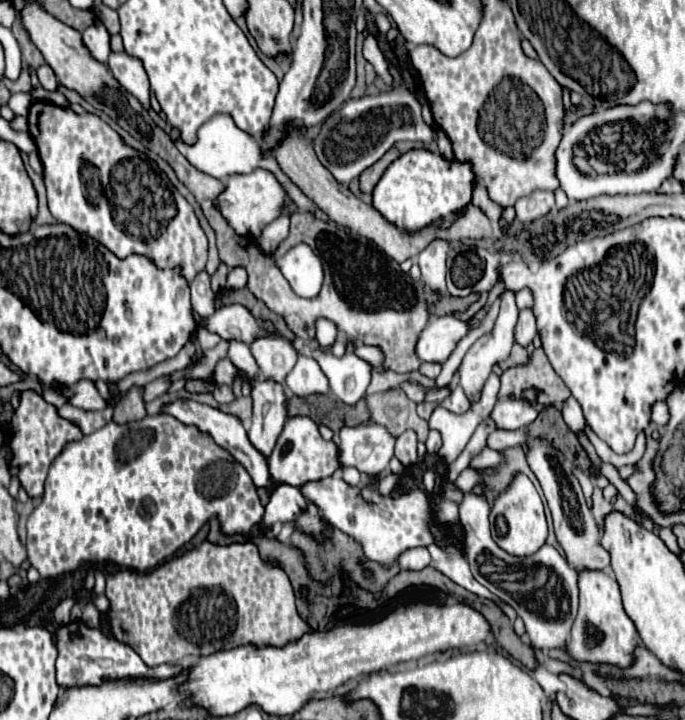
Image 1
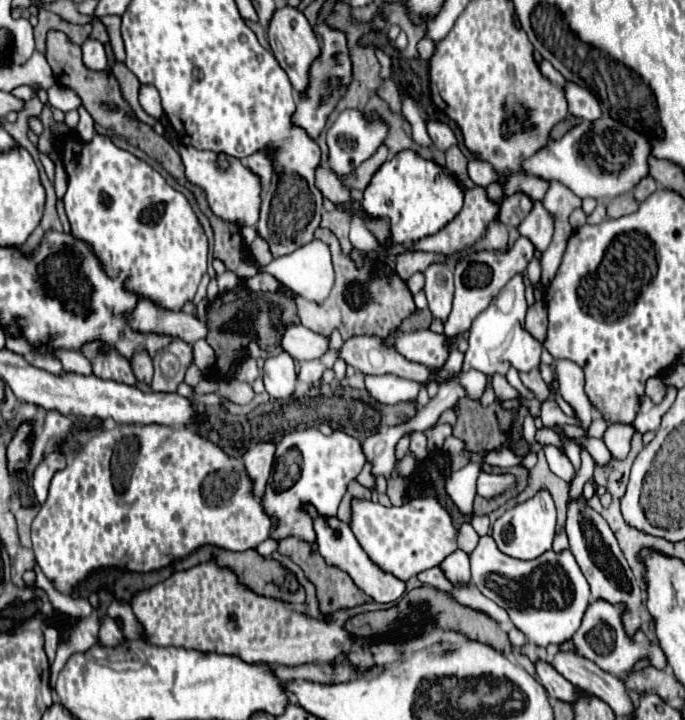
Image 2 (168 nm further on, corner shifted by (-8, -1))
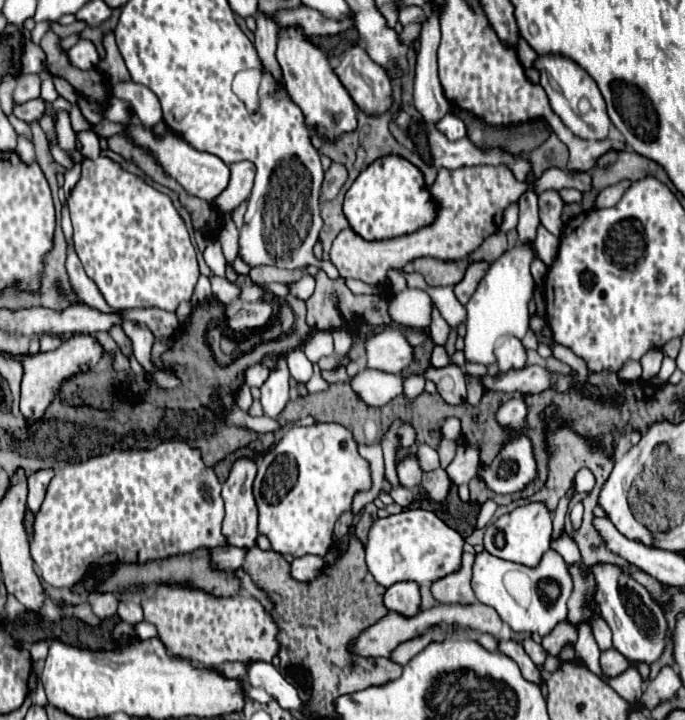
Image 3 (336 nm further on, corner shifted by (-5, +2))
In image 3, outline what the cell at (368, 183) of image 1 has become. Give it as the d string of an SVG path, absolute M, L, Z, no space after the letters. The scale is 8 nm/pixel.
M331 163L329 171L325 171L321 197L323 199L335 199L335 195L345 185L345 181L347 181L347 167L343 163Z

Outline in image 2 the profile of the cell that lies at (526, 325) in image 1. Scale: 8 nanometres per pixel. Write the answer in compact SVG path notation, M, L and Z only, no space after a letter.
M516 326L514 336L512 336L512 344L506 350L504 358L518 372L530 372L540 366L540 352L542 352L542 344L536 338L532 338L522 326Z

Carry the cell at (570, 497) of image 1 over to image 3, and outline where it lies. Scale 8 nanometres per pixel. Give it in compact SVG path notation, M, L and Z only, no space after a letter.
M595 563L591 567L595 577L595 605L613 631L613 647L631 661L653 663L665 645L665 617L649 591L637 583L625 569L615 563Z

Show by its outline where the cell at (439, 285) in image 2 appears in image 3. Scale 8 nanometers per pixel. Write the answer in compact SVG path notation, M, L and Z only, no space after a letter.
M433 305L431 325L429 325L429 335L431 335L431 339L433 339L437 345L445 345L445 341L447 341L447 337L449 337L449 331L451 331L451 327L449 327L447 321L441 317L439 309Z

